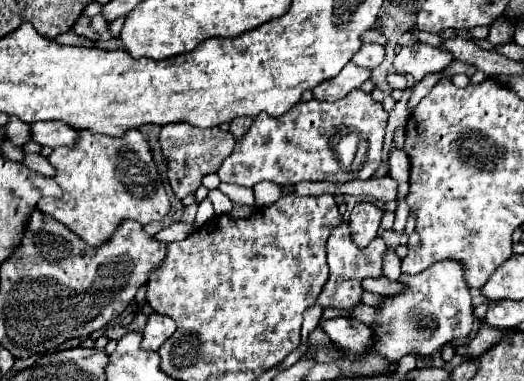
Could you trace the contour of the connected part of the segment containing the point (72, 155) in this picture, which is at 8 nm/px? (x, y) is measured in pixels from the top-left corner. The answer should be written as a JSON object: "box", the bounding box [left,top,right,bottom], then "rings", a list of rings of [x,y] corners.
{"box":[38,130,170,246],"rings":[[[80,130],[76,148],[56,148],[48,160],[56,168],[54,180],[64,190],[64,196],[60,200],[42,198],[38,208],[90,246],[102,246],[110,240],[124,220],[150,224],[170,212],[170,198],[164,190],[162,176],[146,138],[138,130],[130,130],[122,138]]]}

